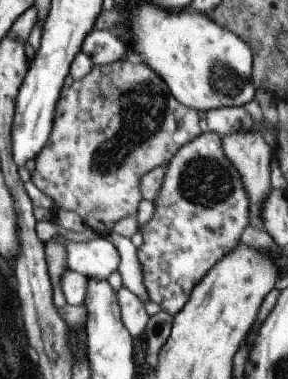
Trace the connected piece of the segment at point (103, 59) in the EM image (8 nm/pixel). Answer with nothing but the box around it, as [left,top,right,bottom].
[81,29,128,65]

